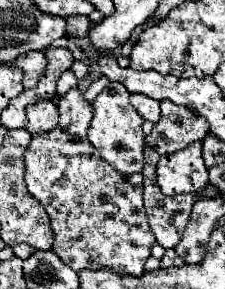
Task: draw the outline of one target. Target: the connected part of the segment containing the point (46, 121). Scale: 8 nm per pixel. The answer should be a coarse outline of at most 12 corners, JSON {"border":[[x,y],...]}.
{"border":[[39,99],[27,107],[33,135],[55,129],[57,103]]}

